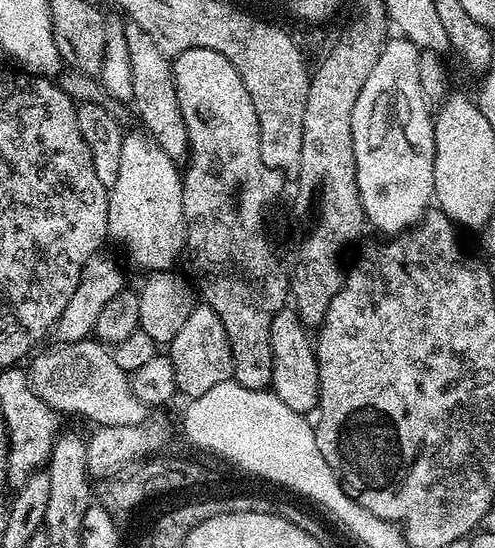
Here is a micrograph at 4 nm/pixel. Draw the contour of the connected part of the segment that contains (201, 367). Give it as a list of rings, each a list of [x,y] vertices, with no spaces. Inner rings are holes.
[[[203,304],[194,306],[186,319],[186,324],[182,325],[170,343],[170,357],[174,364],[176,389],[181,395],[185,394],[185,399],[191,400],[202,396],[202,392],[210,392],[214,384],[222,384],[232,378],[230,340],[214,308]]]

